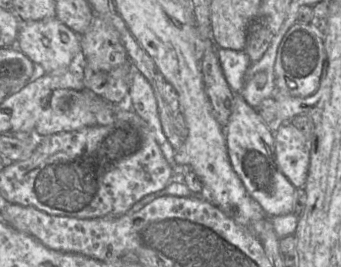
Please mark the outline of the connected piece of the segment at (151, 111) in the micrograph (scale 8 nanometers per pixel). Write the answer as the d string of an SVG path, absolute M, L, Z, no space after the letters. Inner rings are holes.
M138 70L133 71L126 101L118 104L129 105L146 121L172 172L174 174L182 173L183 166L175 161L176 151L163 132L153 88Z

